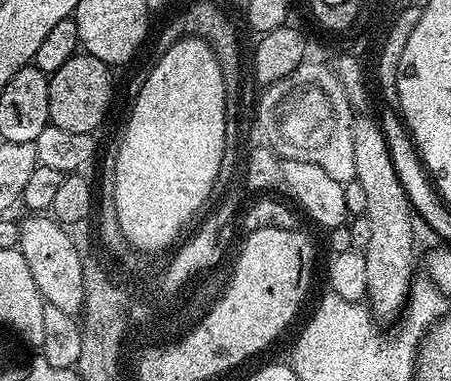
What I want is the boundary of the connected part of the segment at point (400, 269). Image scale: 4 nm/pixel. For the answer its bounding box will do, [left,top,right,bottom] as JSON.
[354,120,414,322]

